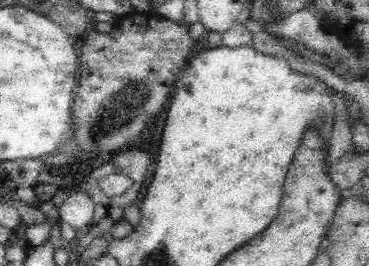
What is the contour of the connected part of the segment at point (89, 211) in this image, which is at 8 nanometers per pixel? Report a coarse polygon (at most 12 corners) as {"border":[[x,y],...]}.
{"border":[[83,191],[69,192],[58,215],[78,230],[92,223],[95,206]]}

